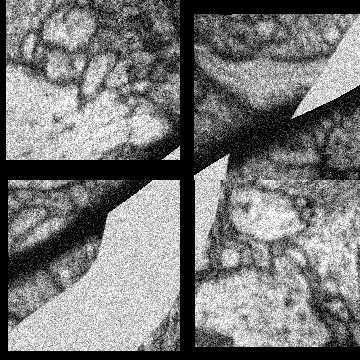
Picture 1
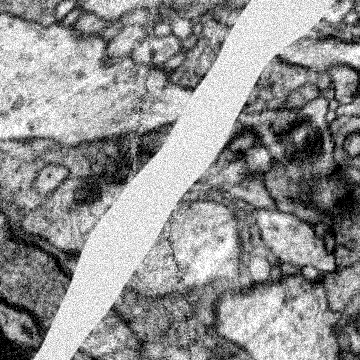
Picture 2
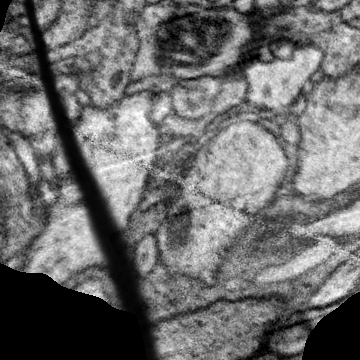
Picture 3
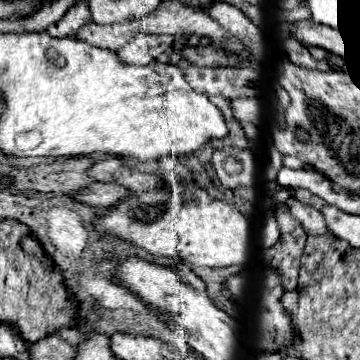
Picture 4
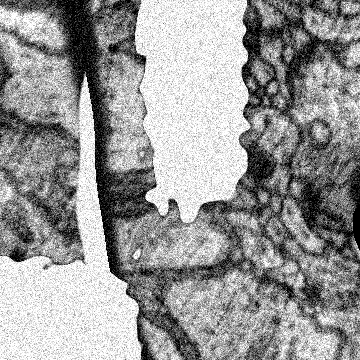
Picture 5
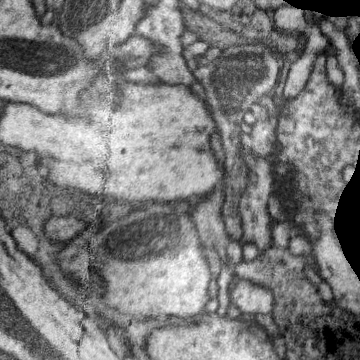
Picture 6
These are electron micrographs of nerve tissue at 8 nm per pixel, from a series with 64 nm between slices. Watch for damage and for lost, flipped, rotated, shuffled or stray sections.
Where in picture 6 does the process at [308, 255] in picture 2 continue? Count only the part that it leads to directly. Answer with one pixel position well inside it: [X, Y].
[252, 300]

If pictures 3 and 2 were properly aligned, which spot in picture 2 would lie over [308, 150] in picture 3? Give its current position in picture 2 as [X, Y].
[265, 296]

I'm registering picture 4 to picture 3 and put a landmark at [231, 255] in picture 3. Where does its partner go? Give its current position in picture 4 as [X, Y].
[136, 263]

